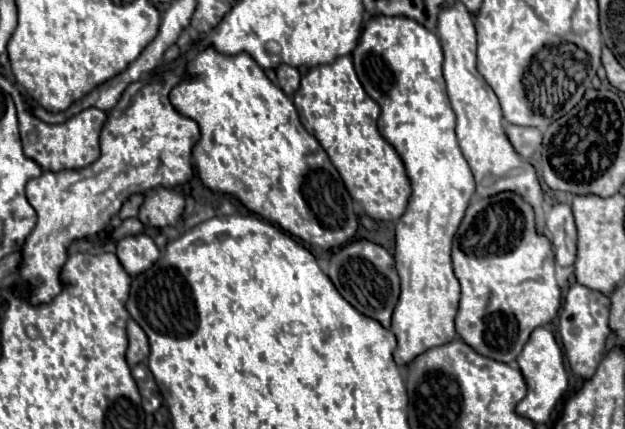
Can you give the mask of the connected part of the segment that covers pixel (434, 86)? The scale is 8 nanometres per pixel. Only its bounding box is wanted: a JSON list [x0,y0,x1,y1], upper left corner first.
[352,16,474,366]

